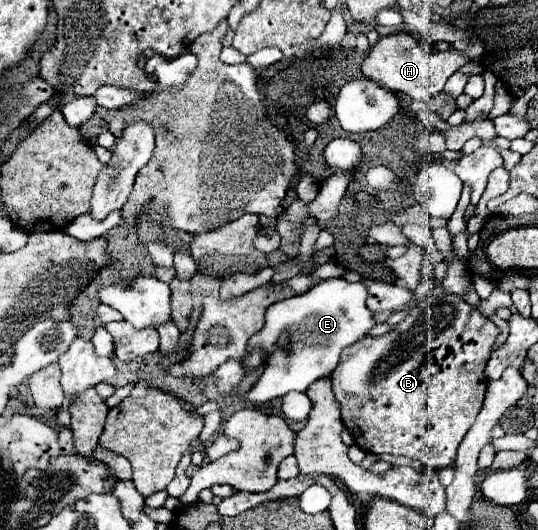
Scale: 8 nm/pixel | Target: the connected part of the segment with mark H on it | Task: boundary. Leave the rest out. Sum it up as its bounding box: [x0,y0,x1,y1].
[361,34,469,102]

